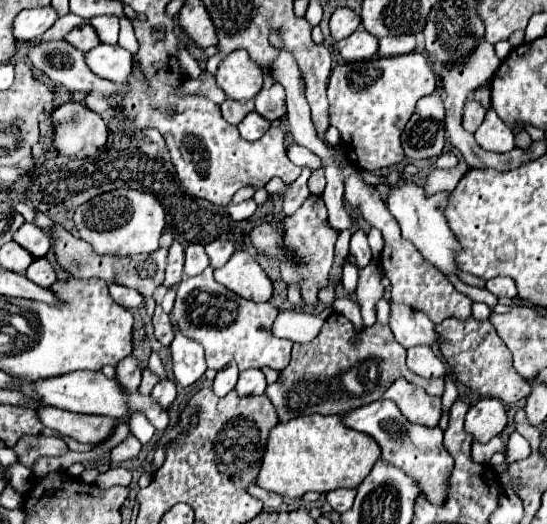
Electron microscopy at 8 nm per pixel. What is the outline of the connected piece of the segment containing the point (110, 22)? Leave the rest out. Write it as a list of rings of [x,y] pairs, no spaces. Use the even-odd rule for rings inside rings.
[[[95,16],[91,20],[91,26],[97,30],[101,42],[117,44],[117,36],[119,36],[119,18],[117,16]]]

